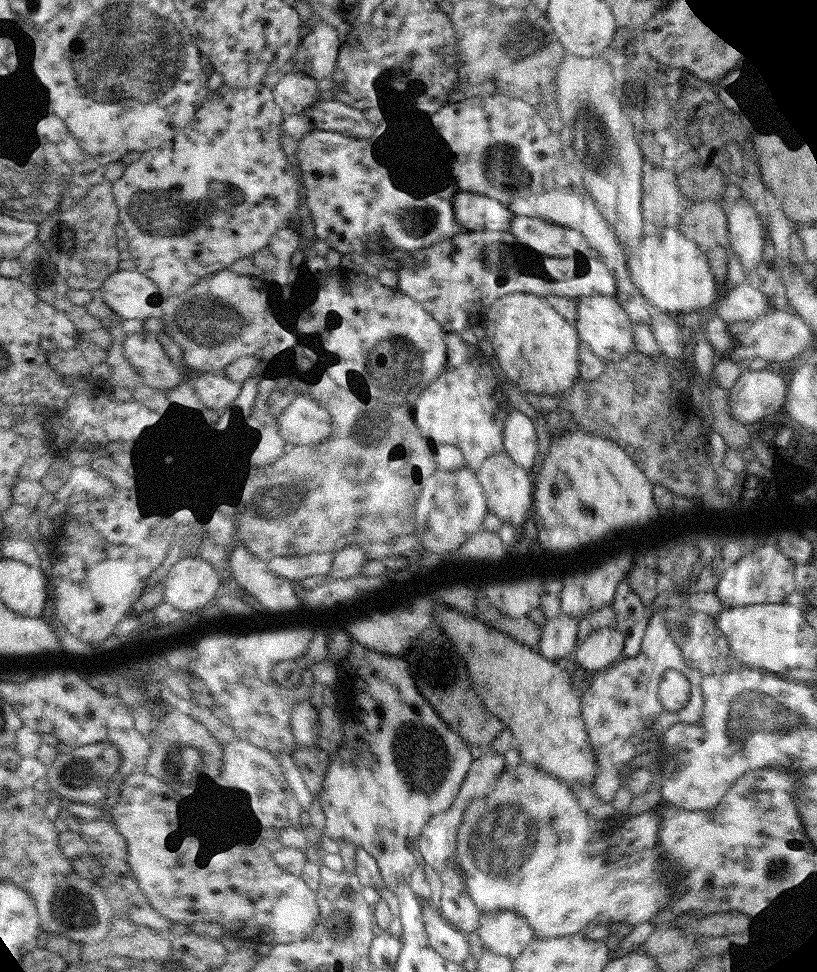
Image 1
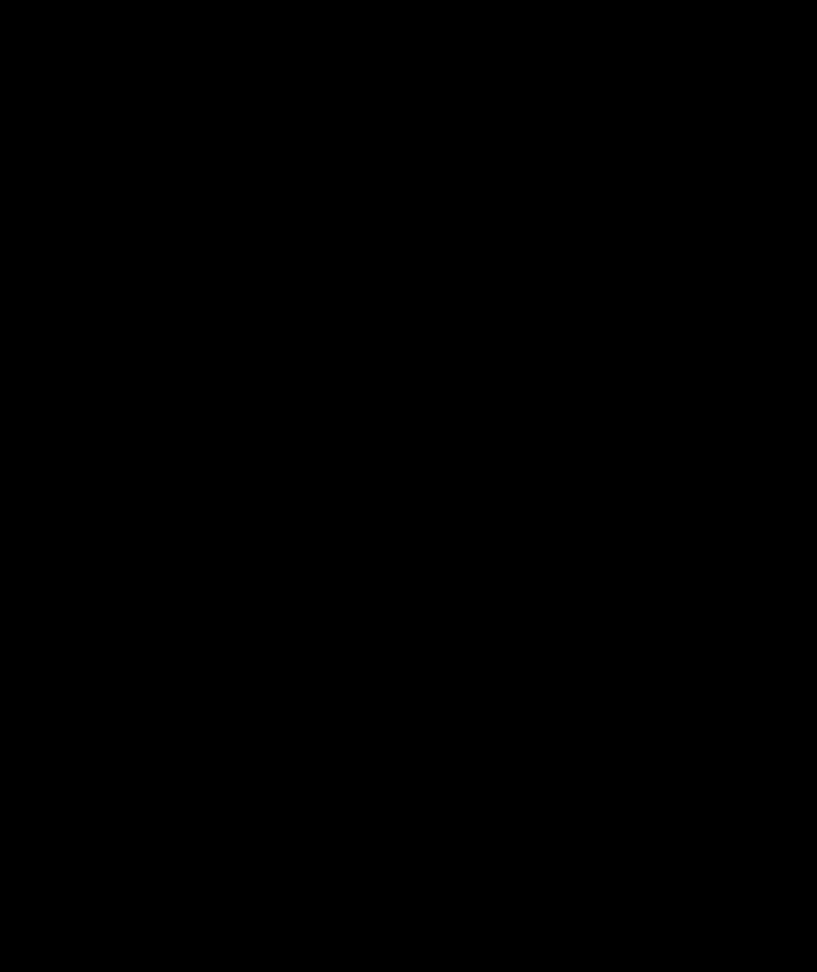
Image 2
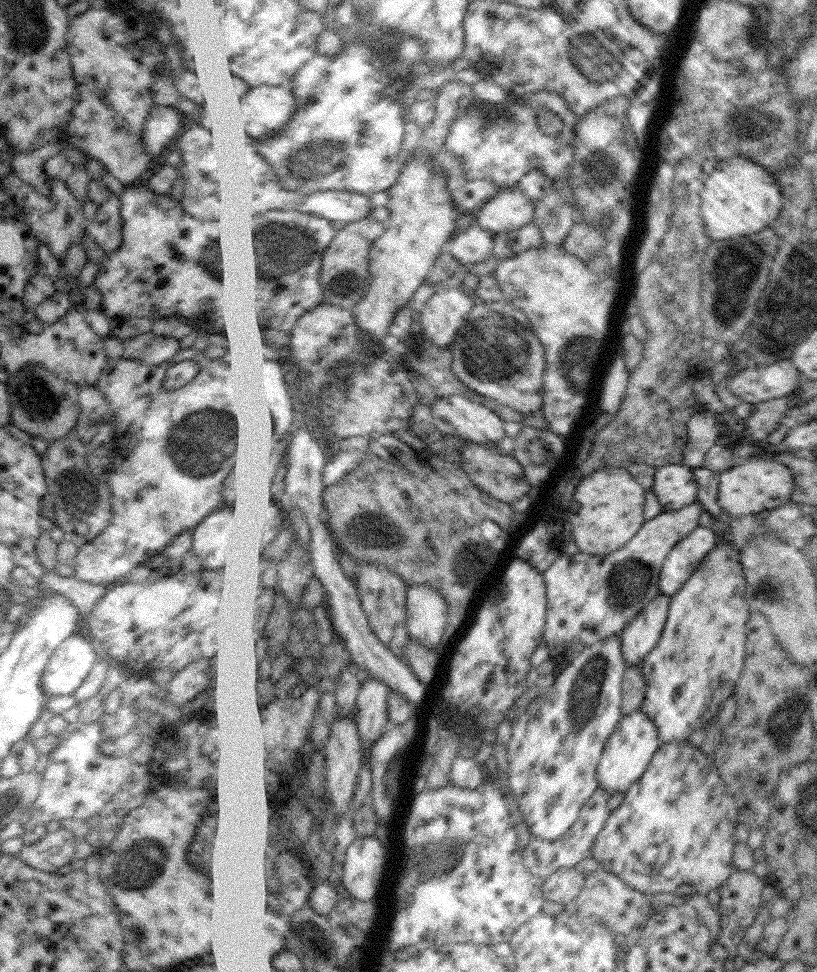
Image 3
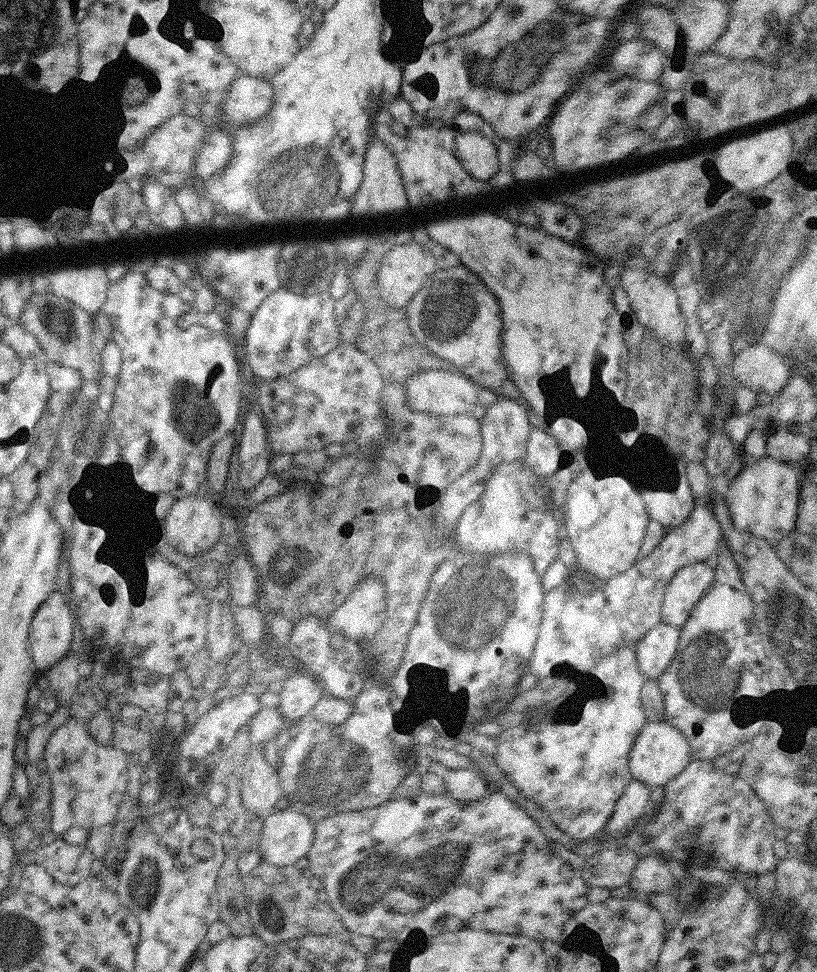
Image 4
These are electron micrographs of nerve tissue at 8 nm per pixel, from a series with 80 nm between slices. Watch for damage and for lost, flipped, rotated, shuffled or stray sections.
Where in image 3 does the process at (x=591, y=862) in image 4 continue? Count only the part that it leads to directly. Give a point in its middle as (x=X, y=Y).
(x=563, y=886)

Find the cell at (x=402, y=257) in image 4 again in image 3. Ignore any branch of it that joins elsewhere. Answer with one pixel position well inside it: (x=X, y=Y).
(x=441, y=320)

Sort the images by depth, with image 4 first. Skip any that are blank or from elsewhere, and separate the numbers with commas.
4, 1, 3

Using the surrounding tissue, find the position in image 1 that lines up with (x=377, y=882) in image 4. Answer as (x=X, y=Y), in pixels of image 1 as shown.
(x=162, y=209)

